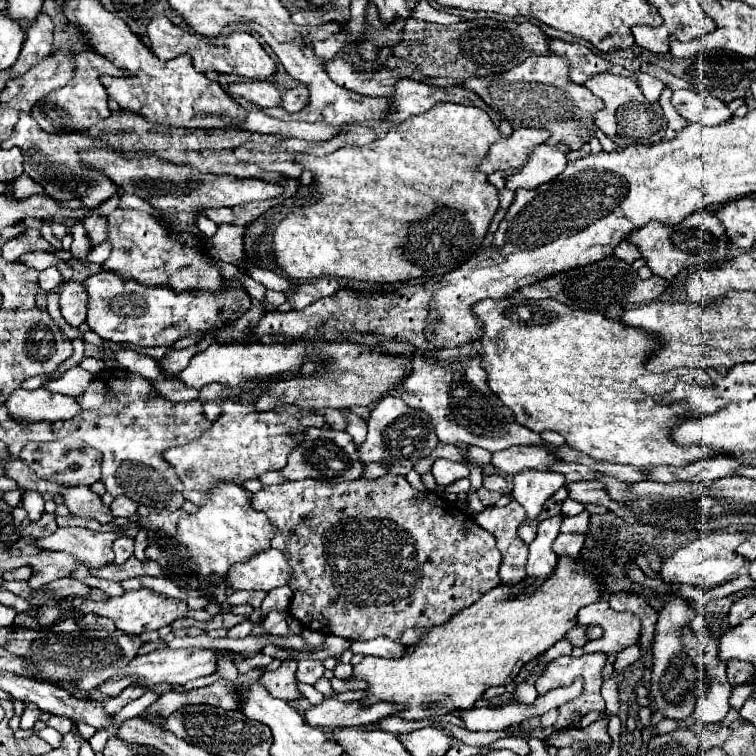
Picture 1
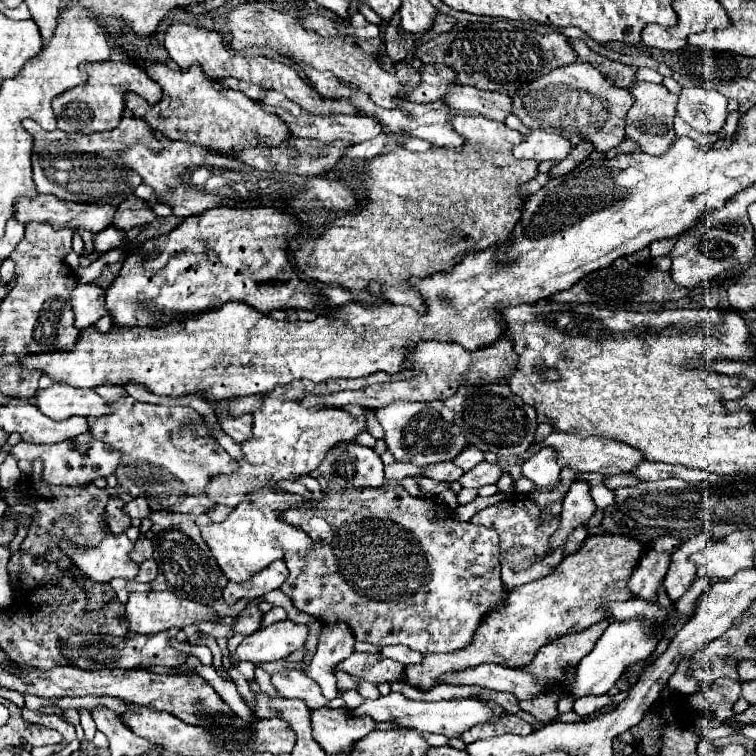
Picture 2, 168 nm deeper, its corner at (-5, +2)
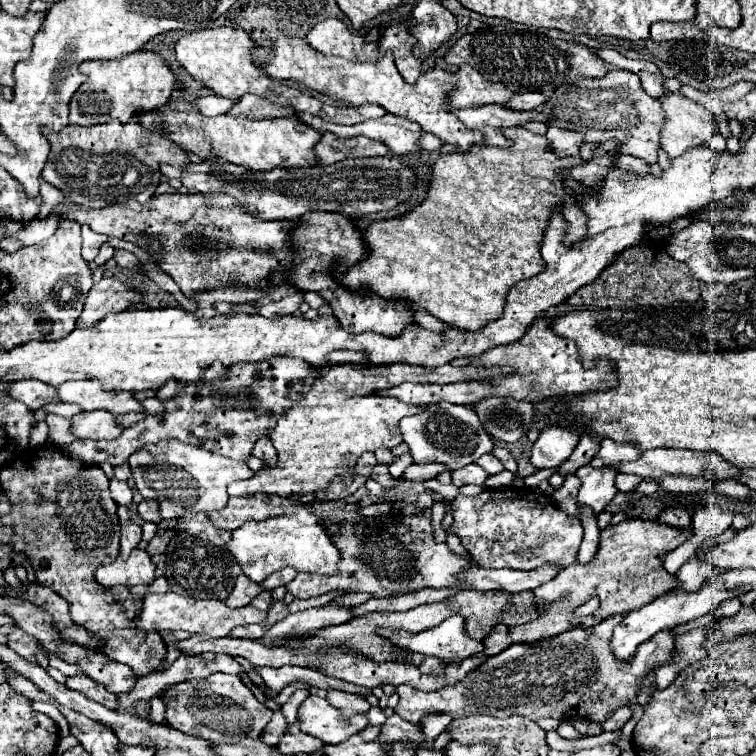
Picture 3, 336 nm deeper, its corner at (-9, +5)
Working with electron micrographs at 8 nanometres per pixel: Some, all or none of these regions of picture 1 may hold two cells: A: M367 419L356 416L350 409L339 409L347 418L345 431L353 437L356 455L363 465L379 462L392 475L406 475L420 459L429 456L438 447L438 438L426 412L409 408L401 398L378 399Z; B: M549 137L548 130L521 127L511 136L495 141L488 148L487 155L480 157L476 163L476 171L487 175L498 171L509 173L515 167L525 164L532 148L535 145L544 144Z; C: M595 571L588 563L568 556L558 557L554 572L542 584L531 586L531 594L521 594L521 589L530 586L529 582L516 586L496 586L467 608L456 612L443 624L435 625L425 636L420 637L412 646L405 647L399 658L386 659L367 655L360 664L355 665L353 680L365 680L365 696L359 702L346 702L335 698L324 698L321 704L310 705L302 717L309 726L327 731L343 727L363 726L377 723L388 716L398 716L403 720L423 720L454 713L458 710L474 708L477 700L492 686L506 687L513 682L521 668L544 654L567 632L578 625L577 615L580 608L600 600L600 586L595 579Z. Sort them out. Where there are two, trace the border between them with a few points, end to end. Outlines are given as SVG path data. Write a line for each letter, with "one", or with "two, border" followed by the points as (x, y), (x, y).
A: two, border (366, 419), (367, 432), (358, 447)
B: one
C: two, border (358, 702), (362, 705), (370, 705), (379, 701), (396, 703), (400, 707), (392, 714)

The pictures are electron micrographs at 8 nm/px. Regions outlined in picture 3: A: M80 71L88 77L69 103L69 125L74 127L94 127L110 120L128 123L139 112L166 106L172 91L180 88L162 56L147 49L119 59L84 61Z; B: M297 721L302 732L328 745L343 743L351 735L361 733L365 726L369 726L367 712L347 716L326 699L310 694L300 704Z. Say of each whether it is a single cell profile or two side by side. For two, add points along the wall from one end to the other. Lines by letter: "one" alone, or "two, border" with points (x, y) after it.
A: one
B: one

